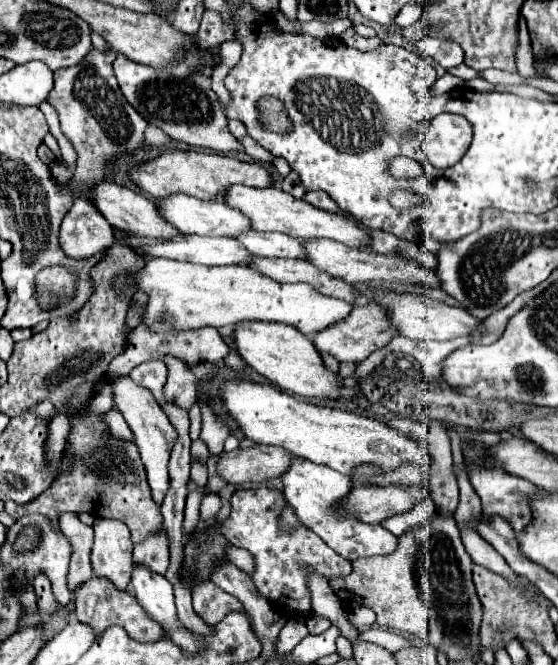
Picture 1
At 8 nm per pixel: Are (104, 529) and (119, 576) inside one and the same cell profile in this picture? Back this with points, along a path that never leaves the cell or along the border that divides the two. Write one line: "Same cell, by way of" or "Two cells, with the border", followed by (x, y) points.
Same cell, by way of (117, 557)

